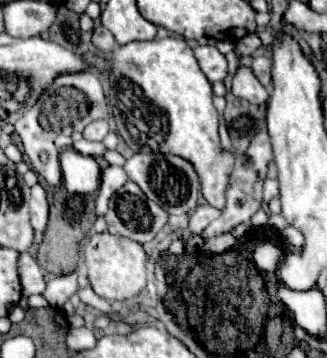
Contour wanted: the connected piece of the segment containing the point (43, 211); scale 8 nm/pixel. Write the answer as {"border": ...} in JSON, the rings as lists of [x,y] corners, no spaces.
{"border":[[[40,184],[32,188],[32,198],[30,198],[30,218],[32,218],[32,228],[36,232],[46,230],[48,222],[48,202],[46,202],[46,192]]]}

